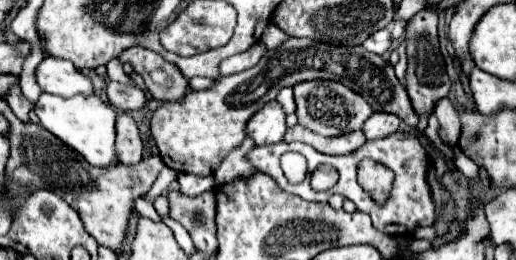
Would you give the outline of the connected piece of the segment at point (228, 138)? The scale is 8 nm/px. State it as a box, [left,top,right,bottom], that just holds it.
[151,38,419,176]

